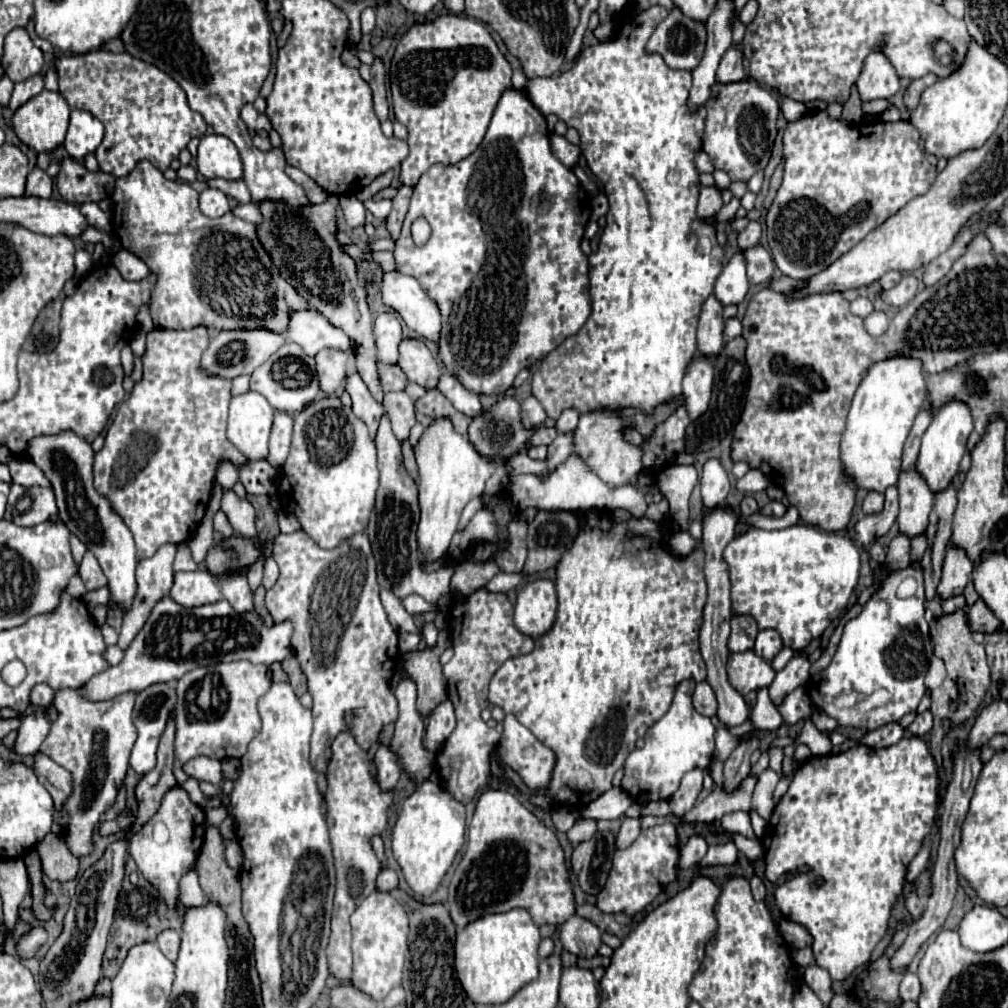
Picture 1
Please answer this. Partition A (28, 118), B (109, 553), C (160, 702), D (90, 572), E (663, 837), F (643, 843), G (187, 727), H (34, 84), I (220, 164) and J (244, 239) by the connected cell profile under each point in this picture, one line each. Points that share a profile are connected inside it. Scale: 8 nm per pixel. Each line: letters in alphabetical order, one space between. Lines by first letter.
A
B
C
D
E F
G
H
I
J

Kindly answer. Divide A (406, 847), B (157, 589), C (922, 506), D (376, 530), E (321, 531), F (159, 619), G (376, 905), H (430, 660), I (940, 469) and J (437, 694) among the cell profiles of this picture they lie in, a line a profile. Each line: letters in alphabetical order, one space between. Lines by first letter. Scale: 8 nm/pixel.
A
B
C
D
E
F
G
H J
I

